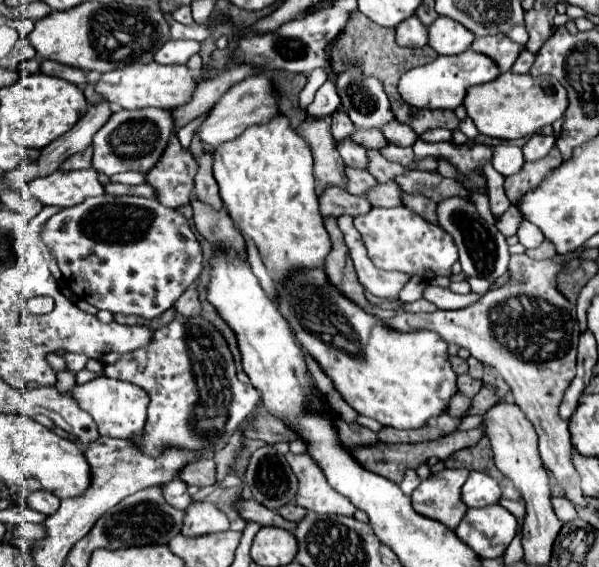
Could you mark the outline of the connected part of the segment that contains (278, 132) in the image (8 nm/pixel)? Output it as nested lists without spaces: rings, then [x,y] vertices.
[[[278,115],[266,125],[248,127],[240,137],[222,143],[214,153],[214,179],[220,185],[220,197],[224,207],[242,235],[248,235],[274,283],[282,285],[294,273],[302,269],[318,269],[324,267],[326,255],[332,251],[330,235],[324,227],[324,217],[320,215],[318,195],[314,191],[314,175],[312,175],[312,155],[302,137],[290,127],[288,119]]]

